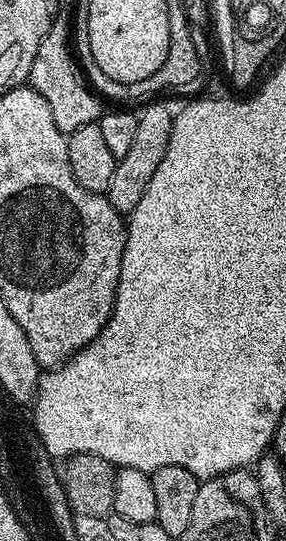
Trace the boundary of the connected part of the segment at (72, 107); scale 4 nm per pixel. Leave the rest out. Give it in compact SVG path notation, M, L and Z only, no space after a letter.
M55 16L48 34L44 34L40 50L36 50L36 62L32 62L28 84L36 90L36 94L40 94L40 98L44 98L44 102L48 102L48 110L52 110L52 122L56 122L61 132L69 134L95 123L104 111L104 104L82 73L85 72L83 65L78 63L72 47L72 24L64 16Z

